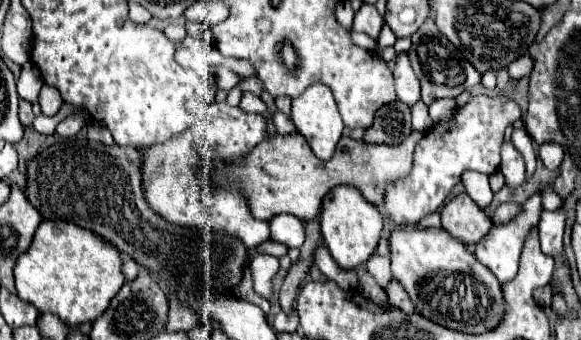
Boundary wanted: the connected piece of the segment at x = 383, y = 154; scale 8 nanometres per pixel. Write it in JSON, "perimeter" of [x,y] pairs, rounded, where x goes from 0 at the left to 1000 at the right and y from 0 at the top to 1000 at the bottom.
{"perimeter":[[[709,385],[692,426],[633,426],[627,415],[589,403],[578,426],[575,462],[554,474],[540,462],[534,426],[516,391],[492,403],[468,397],[465,415],[441,426],[437,444],[423,450],[423,462],[410,462],[410,474],[389,474],[389,485],[382,474],[355,474],[348,497],[361,544],[410,556],[423,591],[430,591],[430,626],[437,626],[441,644],[465,650],[482,626],[496,626],[516,650],[537,650],[551,626],[558,574],[582,544],[609,544],[630,591],[651,603],[661,574],[661,538],[695,521],[709,497],[709,450],[723,409],[723,385]]]}

